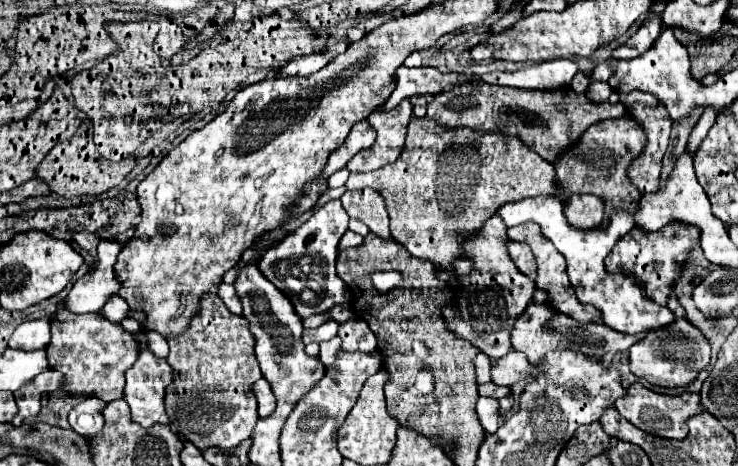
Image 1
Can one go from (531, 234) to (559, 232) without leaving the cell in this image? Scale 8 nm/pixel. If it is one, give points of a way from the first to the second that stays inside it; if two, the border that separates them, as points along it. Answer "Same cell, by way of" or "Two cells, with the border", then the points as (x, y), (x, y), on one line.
Two cells, with the border (508, 228), (526, 222), (539, 224), (543, 235), (548, 237), (555, 244), (555, 247), (563, 253), (567, 264), (568, 278), (572, 286)

